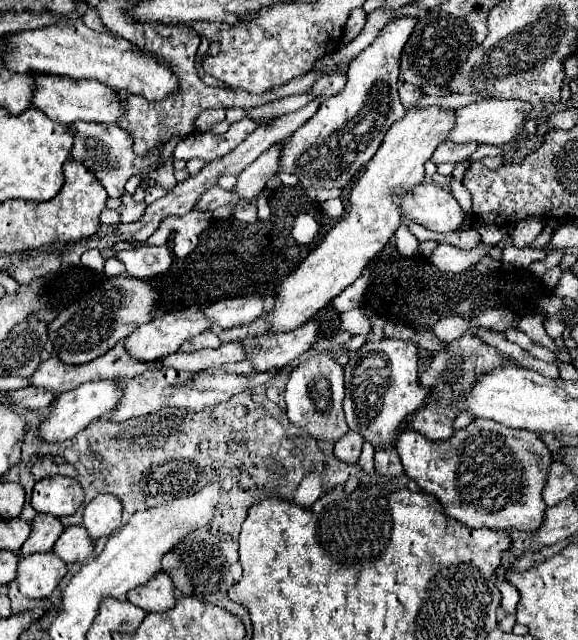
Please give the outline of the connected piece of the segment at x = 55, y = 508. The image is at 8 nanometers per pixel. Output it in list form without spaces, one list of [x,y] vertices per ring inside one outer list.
[[[45,477],[33,487],[31,505],[37,513],[73,515],[83,503],[83,489],[73,477]]]

